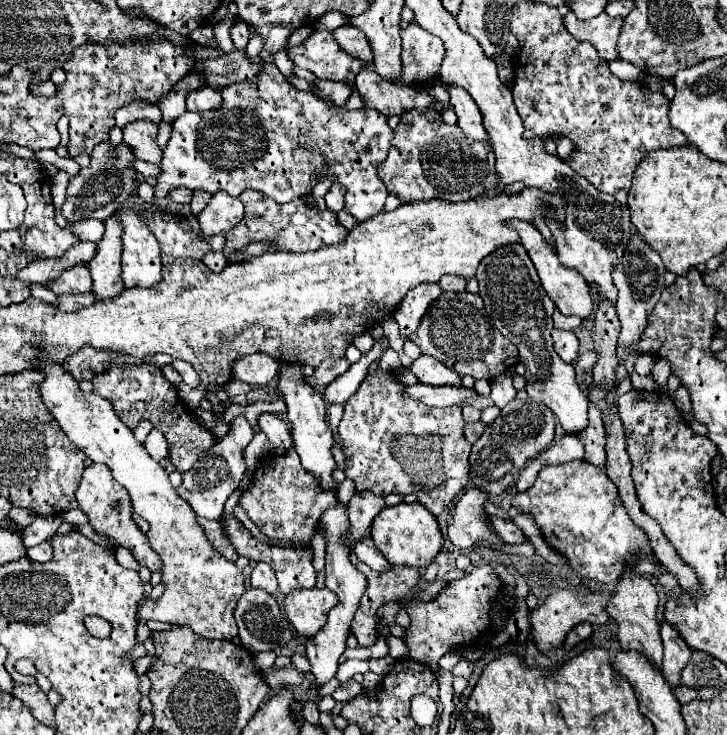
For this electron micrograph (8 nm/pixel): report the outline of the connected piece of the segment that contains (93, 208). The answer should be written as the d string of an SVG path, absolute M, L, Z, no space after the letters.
M111 142L99 144L91 152L91 166L81 168L81 172L69 180L67 200L65 200L63 210L61 210L67 224L75 224L75 222L85 220L85 218L105 220L117 208L123 208L125 206L123 200L127 200L135 190L137 172L131 168L133 162L135 162L135 156L125 144L121 144L121 146L113 146Z

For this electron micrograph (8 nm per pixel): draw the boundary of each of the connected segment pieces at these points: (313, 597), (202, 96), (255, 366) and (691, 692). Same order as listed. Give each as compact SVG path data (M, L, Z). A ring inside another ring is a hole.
M329 588L295 590L283 600L285 614L293 630L305 638L315 636L325 626L327 614L335 604L337 596Z
M201 88L187 96L187 110L189 112L207 112L213 108L221 108L221 94L213 88Z
M251 354L243 356L233 364L233 378L247 382L251 386L267 386L277 376L279 362L269 354Z
M685 685L679 686L679 688L677 688L673 694L675 694L675 698L677 698L681 704L687 704L687 702L691 702L691 700L695 700L695 698L699 696L695 688Z

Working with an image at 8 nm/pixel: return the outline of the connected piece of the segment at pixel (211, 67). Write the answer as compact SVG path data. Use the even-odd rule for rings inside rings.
M243 50L223 54L215 60L205 60L203 64L205 64L205 78L209 86L215 84L229 86L235 82L245 82L257 76L261 70L261 64L253 64Z

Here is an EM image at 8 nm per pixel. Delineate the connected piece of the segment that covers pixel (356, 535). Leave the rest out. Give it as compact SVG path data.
M355 492L355 496L349 502L349 522L351 522L349 540L351 544L355 544L357 540L361 540L361 536L365 536L373 518L383 508L385 508L383 496L375 496L373 492Z

